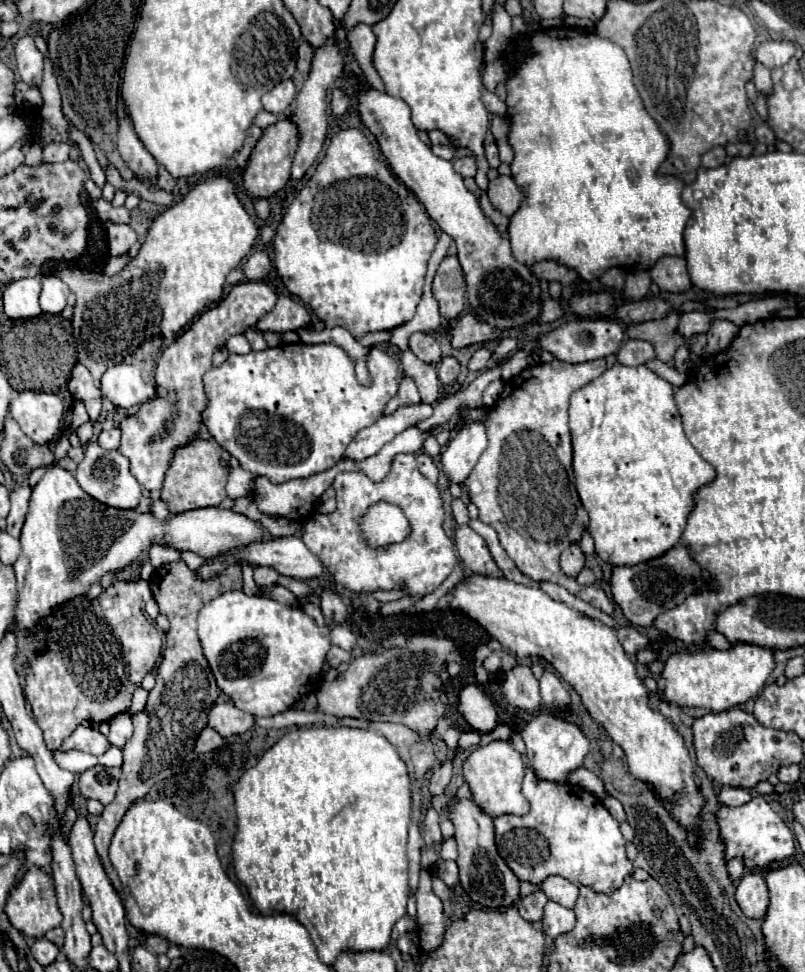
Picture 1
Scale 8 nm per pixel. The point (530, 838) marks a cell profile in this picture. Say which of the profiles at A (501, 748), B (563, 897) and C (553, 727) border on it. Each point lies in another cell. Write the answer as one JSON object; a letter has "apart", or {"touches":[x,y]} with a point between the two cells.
{"A":{"touches":[525,799]},"B":{"touches":[561,877]},"C":{"touches":[546,779]}}

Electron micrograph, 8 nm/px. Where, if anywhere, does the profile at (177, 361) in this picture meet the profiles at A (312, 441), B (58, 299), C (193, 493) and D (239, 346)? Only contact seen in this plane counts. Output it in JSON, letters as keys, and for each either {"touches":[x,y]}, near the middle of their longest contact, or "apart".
{"A":{"touches":[204,392]},"B":"apart","C":{"touches":[172,459]},"D":{"touches":[232,335]}}

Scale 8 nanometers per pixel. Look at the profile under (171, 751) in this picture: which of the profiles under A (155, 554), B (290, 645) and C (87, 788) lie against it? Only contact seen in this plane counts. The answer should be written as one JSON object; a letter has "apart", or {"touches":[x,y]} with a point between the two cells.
{"A":{"touches":[167,562]},"B":{"touches":[199,638]},"C":{"touches":[117,788]}}

